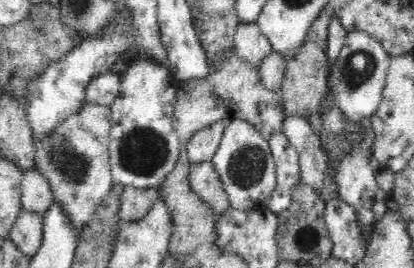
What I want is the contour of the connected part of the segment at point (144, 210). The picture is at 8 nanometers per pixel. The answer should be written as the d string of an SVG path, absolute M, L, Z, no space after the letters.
M124 187L119 198L119 220L132 224L143 218L157 202L158 189Z

